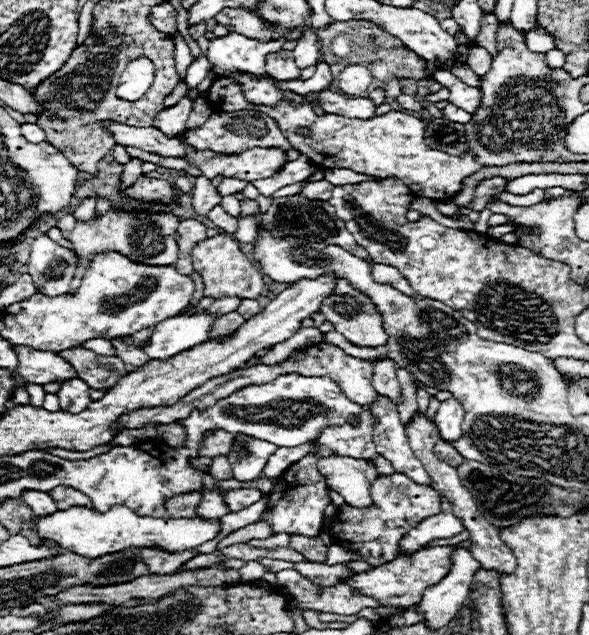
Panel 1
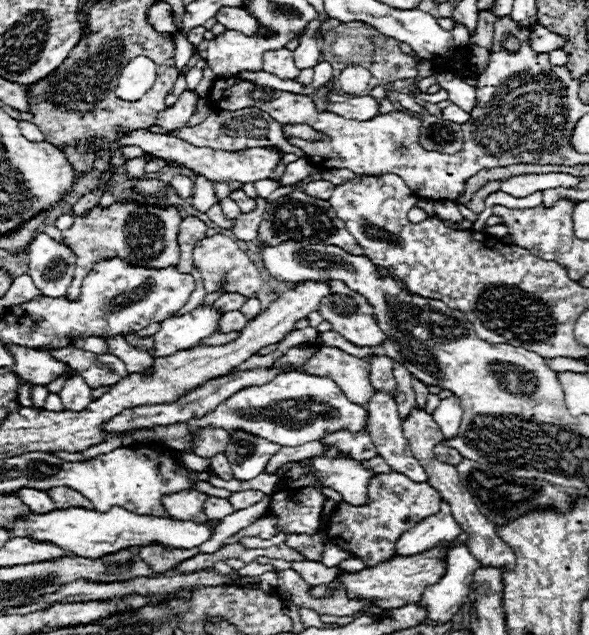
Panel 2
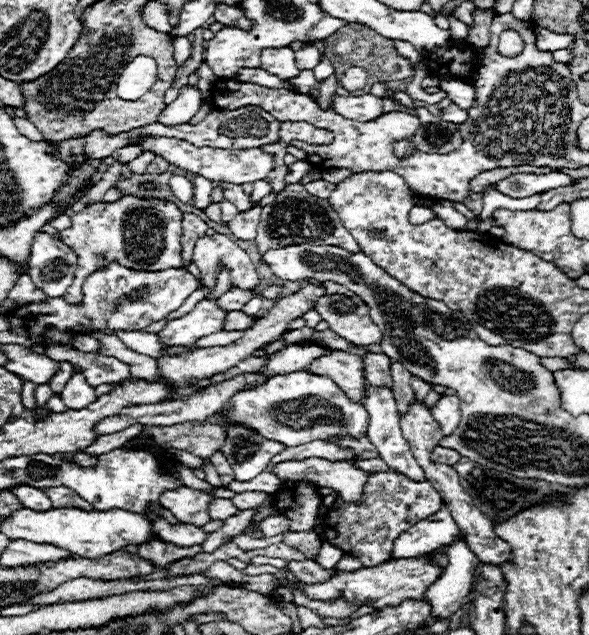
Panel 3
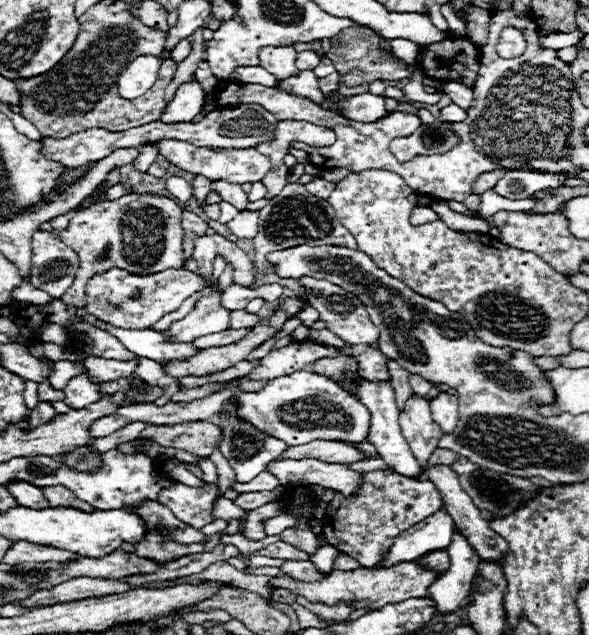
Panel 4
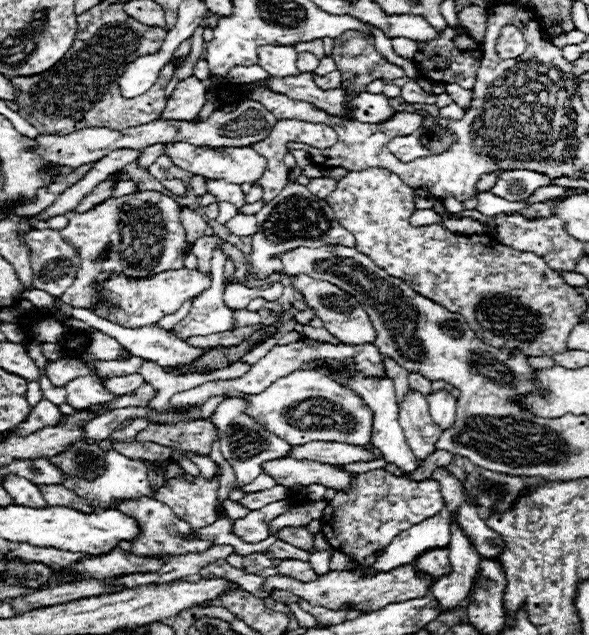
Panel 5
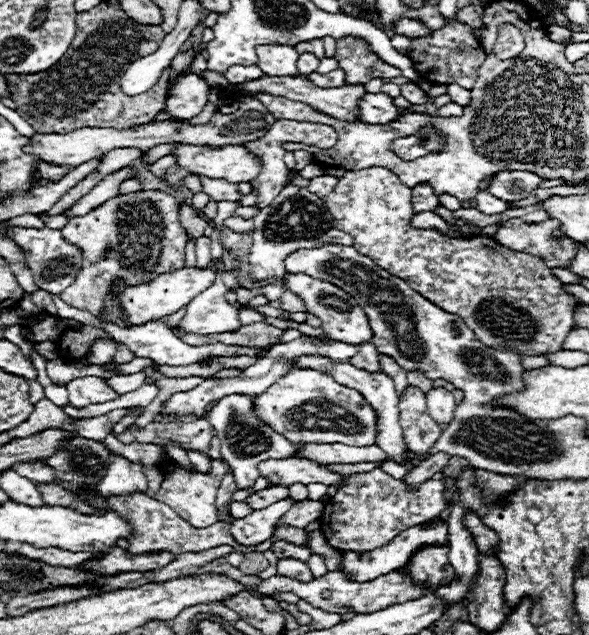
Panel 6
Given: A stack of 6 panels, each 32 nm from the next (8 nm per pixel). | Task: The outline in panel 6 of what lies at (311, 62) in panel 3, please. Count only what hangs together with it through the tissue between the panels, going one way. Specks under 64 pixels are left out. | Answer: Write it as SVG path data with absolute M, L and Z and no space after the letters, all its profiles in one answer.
M300 54L298 58L298 70L300 74L312 74L318 68L318 58L314 54Z

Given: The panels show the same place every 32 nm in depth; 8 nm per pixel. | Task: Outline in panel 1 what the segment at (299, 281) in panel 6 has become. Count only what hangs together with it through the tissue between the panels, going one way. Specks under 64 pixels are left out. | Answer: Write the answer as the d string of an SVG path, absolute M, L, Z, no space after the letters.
M346 280L338 282L334 294L330 298L326 298L326 302L322 302L322 310L320 312L324 314L324 318L328 322L334 324L334 330L340 332L354 346L376 348L376 346L386 346L386 342L388 342L388 334L384 332L382 316L376 310L376 306L372 304L372 300L364 292L352 288Z

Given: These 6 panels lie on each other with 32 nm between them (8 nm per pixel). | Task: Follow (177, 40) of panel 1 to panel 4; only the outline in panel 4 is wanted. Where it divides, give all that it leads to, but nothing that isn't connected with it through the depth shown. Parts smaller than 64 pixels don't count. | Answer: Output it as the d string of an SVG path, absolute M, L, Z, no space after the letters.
M182 39L173 49L172 58L177 63L183 61L191 51L191 43L188 39Z

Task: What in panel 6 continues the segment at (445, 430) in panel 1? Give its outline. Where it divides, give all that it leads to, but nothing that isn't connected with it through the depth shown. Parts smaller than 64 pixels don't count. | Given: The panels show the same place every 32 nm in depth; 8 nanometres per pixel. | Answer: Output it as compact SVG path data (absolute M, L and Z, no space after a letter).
M444 388L430 390L430 392L426 394L426 404L428 404L430 416L432 416L434 422L438 422L440 426L448 426L448 424L454 420L456 400L454 400L454 396L452 396L448 390L444 390Z

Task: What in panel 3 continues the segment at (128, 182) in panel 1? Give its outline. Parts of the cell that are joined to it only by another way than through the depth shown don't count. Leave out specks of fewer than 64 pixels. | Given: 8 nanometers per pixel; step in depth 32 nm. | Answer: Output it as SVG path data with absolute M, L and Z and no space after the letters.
M144 150L142 156L138 156L136 160L130 160L130 162L128 162L128 168L130 168L132 174L144 174L144 172L146 172L146 166L148 166L154 158L156 158L154 154L150 154L150 152Z

